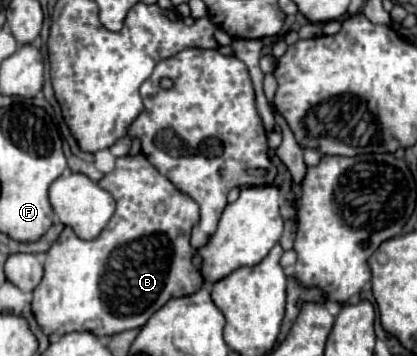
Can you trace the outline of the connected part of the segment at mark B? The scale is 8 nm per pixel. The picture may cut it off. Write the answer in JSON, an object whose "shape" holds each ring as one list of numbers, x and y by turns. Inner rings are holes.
{"shape":[[140,153,136,157,116,159,112,173,104,175,98,185,112,193,116,199,116,211,104,231,96,239,80,239,76,233,62,231,54,241,44,261,44,277,34,289,32,311,44,333,64,335,72,331,90,331,96,337,116,335,126,329,142,327,168,299,186,297,196,293,204,285,204,277,194,267,192,257,198,253,190,245,190,231,198,223,198,205,158,173,154,165]]}

